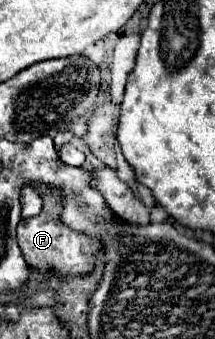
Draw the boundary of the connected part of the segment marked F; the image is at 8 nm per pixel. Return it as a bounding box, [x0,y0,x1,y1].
[17,189,99,273]

